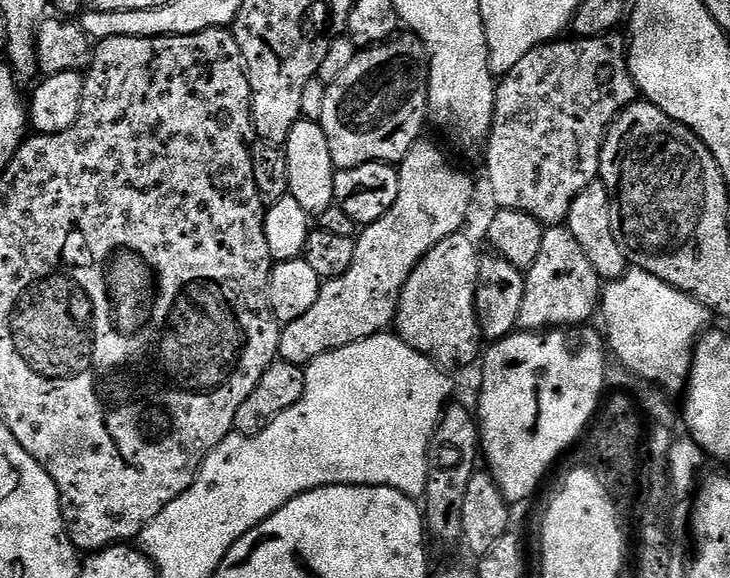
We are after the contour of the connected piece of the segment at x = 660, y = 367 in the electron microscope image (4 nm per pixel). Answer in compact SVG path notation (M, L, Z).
M629 267L622 278L603 285L599 311L602 316L604 312L602 332L607 347L626 371L665 388L660 389L665 393L685 391L696 342L709 327L710 313L706 306L662 282L662 278L654 278L654 274L641 268Z

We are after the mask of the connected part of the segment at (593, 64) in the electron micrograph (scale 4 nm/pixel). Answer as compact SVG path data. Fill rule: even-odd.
M620 34L594 38L557 39L539 44L496 86L492 130L488 134L484 164L488 167L488 188L501 209L525 212L545 226L567 221L572 200L600 174L600 151L608 128L623 108L636 103L638 89L628 69L626 40Z

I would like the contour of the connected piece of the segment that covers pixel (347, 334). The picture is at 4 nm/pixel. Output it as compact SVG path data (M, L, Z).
M427 138L417 140L416 145L406 154L406 158L401 160L399 165L400 177L398 178L398 198L394 202L394 206L390 206L390 210L386 210L386 214L382 214L382 218L378 218L378 222L367 225L355 237L356 249L354 250L354 262L350 262L350 270L346 270L346 274L342 274L333 280L325 280L320 285L320 293L318 294L318 302L314 302L314 306L310 306L310 310L306 310L306 314L302 314L302 318L298 318L294 322L283 325L280 333L280 354L279 359L307 366L312 361L317 360L322 354L338 350L342 346L350 346L354 342L362 342L371 336L377 336L379 332L391 329L396 319L396 311L398 310L398 302L402 290L406 286L406 278L410 278L410 274L414 270L414 266L418 266L418 262L422 262L422 258L426 254L430 254L430 250L434 250L434 246L438 246L438 242L442 242L442 238L450 238L455 232L461 231L468 220L468 211L472 208L472 180L460 168L455 168L448 161L448 156L436 144L431 144Z

